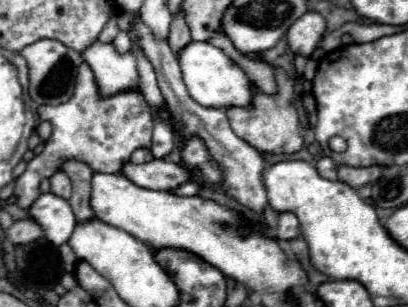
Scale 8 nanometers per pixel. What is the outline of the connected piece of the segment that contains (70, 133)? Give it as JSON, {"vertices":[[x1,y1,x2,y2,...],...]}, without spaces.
{"vertices":[[88,64,78,68,76,90,72,98,58,106,38,106,40,120,52,124,52,136,42,154,28,162,26,172,16,180,16,196,20,208,30,208,40,196,40,182,50,178,50,172,60,172,66,160,80,160,94,172,120,173,136,148,152,146,152,116,144,96,136,90,124,90,112,96,102,96]]}

